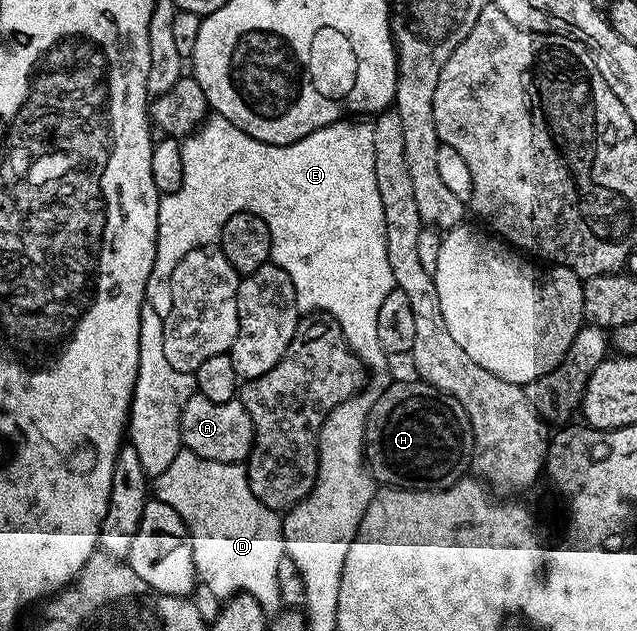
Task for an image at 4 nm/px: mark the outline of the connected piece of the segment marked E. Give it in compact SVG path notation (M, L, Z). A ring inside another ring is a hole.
M210 116L207 117L206 121L202 123L201 126L198 127L197 130L194 131L193 134L185 135L181 139L182 142L182 155L180 155L180 161L182 163L182 183L180 184L180 188L175 194L164 194L161 195L158 199L158 235L156 236L156 260L152 264L152 272L148 276L148 284L146 285L146 297L144 299L145 305L152 307L155 312L160 315L163 319L168 316L168 312L172 312L172 296L170 295L170 277L172 276L172 272L176 268L176 264L180 264L180 260L184 260L184 256L188 252L192 252L193 250L200 250L203 248L210 248L215 245L219 241L222 229L224 228L224 224L228 221L228 219L234 215L239 214L240 212L248 211L250 214L255 214L256 216L260 216L260 220L264 220L264 224L268 224L268 232L270 233L270 262L273 265L279 266L280 268L284 268L284 272L288 272L288 280L292 280L292 288L296 288L296 304L298 305L299 311L302 312L321 312L323 315L329 316L331 318L335 318L338 322L338 326L342 330L342 334L346 338L346 343L350 345L352 348L352 352L356 357L360 359L363 366L366 367L367 371L374 372L374 370L382 370L386 366L386 361L388 361L388 355L386 353L386 349L384 348L384 344L380 344L380 336L376 332L376 316L380 316L380 304L384 304L384 300L388 296L388 292L392 292L396 289L394 285L394 277L392 276L392 267L388 265L388 244L386 243L386 225L384 224L384 204L380 204L380 188L376 188L376 168L374 167L374 145L372 144L372 136L374 135L374 127L371 125L369 121L366 120L339 120L333 122L330 126L325 126L324 128L320 128L316 132L312 132L308 136L304 136L300 140L296 140L292 144L288 144L287 146L273 146L272 144L268 144L267 142L261 142L260 140L256 140L252 136L248 136L245 134L236 124L232 124L228 119L223 118L221 116Z

